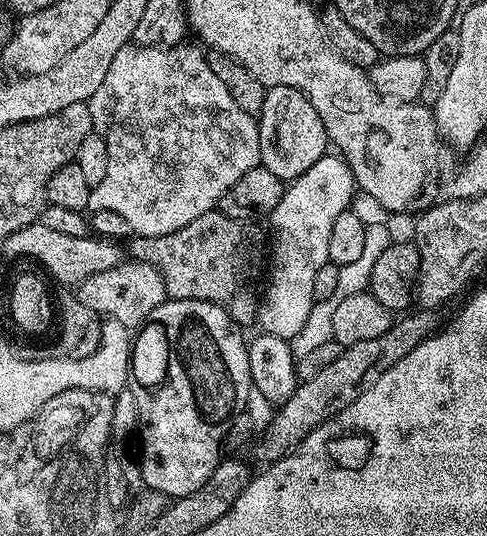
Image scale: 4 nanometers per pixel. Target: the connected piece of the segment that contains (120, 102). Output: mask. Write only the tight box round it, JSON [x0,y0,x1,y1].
[86,43,260,237]

